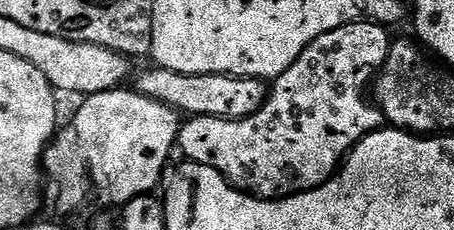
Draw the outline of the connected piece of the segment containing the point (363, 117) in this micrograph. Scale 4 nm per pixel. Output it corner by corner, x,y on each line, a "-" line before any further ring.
371,21
348,23
320,35
300,59
273,82
264,107
250,117
229,121
219,117
190,117
178,130
177,148
187,162
220,171
231,185
263,199
292,197
329,181
339,172
344,158
370,133
383,128
382,110
368,96
378,72
390,54
391,30

